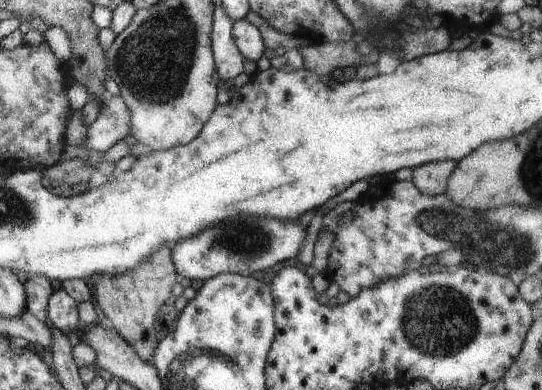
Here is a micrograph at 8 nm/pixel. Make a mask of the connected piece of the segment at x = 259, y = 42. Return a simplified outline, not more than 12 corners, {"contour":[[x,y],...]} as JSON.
{"contour":[[243,19],[231,34],[243,58],[269,55],[260,32]]}

